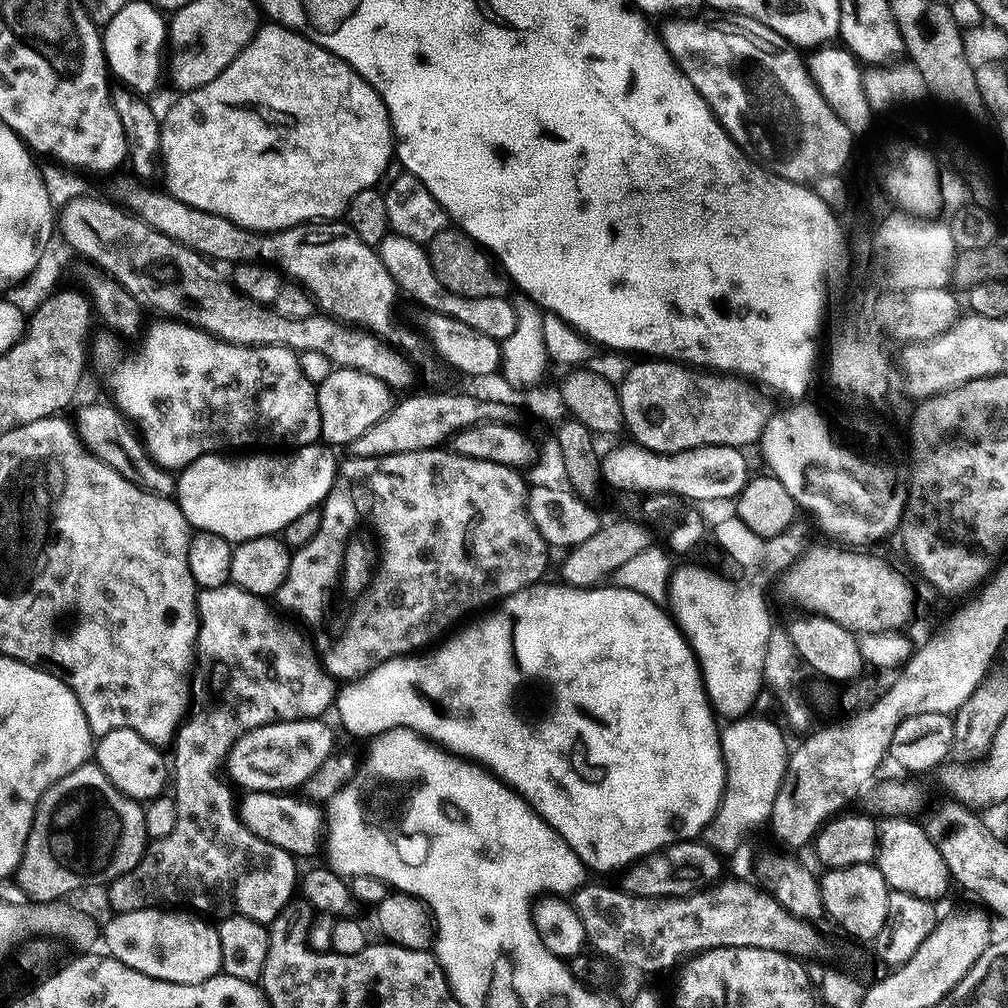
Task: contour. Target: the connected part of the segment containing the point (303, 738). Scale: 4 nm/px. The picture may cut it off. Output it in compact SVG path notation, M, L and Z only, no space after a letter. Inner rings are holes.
M317 718L274 722L247 732L236 740L236 744L228 752L227 775L248 792L288 794L293 790L303 789L308 779L337 751L336 736L326 721L327 719Z

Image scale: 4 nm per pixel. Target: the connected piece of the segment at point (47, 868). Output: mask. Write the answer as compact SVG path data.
M94 762L78 766L66 778L54 782L42 794L36 807L34 822L30 826L30 834L26 838L24 853L20 864L16 867L14 880L20 883L20 888L25 892L27 899L32 902L60 902L71 892L79 890L83 884L91 882L95 876L104 876L112 864L111 848L116 844L116 876L134 870L140 864L144 851L150 841L146 830L146 818L141 801L131 800L122 794L106 778L106 774Z

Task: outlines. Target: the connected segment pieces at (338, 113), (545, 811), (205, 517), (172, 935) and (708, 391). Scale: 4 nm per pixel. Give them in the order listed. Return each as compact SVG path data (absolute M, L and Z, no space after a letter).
M268 23L258 29L251 42L242 50L242 54L238 54L238 58L234 58L234 62L230 62L230 66L226 66L226 70L222 70L218 78L214 78L214 82L206 82L206 86L177 95L172 109L166 114L163 113L160 121L159 150L162 172L165 172L168 178L166 188L171 196L192 208L218 214L222 218L230 218L230 222L238 226L265 234L280 232L283 228L294 228L297 224L332 222L343 217L354 194L362 194L362 190L377 187L388 168L388 163L393 163L394 160L392 119L388 107L384 105L384 99L375 86L369 80L361 78L342 58L316 44L310 37L303 36L296 29L287 28L282 23Z
M558 582L548 583L533 584L531 588L524 588L506 597L491 610L485 611L477 624L465 623L456 630L461 632L453 631L447 639L423 654L396 656L363 678L345 683L338 692L342 700L342 710L338 716L339 719L348 720L348 732L352 736L376 738L392 728L409 728L457 755L483 764L528 801L532 809L572 847L574 854L578 854L585 869L616 872L619 868L627 869L635 865L661 848L668 847L673 841L699 837L714 818L724 790L721 729L716 726L718 716L704 688L696 653L692 651L676 620L667 611L664 613L665 609L661 605L634 590L619 586L570 588Z
M317 442L301 444L295 450L203 456L179 473L174 496L193 529L218 534L230 542L275 536L298 514L323 505L338 475L338 459L332 452L331 447Z
M143 908L115 913L102 928L107 955L148 977L194 985L221 971L221 939L217 927L182 910Z
M644 358L639 361L624 376L624 381L619 381L618 391L622 402L622 414L624 415L624 426L627 435L642 448L648 448L652 452L663 452L671 454L673 452L688 452L691 448L705 448L706 446L726 446L727 448L739 448L748 450L748 447L759 445L764 427L770 415L769 409L764 409L764 404L751 392L749 385L743 379L735 378L730 374L713 374L708 370L697 370L691 366L685 366L679 362L661 360L659 358Z

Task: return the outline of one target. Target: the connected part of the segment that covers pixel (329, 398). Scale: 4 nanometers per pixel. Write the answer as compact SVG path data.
M333 367L332 372L318 384L316 397L320 411L320 440L325 445L350 446L354 438L366 434L374 422L382 422L394 403L393 389L383 384L374 374L366 374L362 370Z

